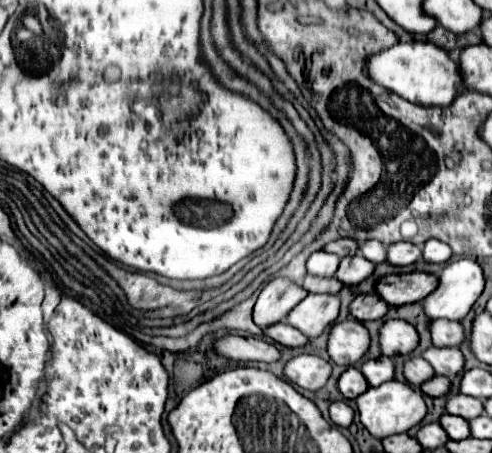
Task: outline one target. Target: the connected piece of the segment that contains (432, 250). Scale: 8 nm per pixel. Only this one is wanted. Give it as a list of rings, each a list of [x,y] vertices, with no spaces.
[[[437,239],[425,241],[421,251],[423,251],[423,259],[429,263],[447,263],[453,257],[451,247],[447,247],[443,241],[437,241]]]

